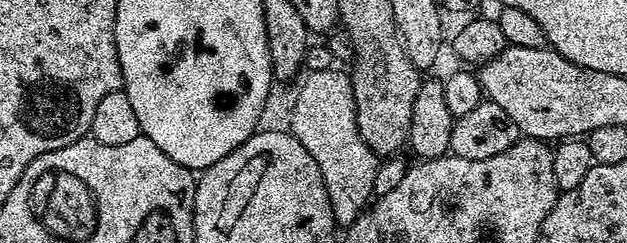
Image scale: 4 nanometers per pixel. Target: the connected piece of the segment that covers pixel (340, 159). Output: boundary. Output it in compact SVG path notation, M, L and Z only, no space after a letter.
M331 67L307 74L308 78L301 83L300 90L296 93L296 102L292 105L290 132L298 139L298 143L302 143L302 147L306 147L306 151L310 151L310 155L314 155L314 163L318 163L318 171L322 171L322 179L332 206L360 205L359 207L364 207L374 197L374 177L378 158L370 151L370 147L366 147L358 131L351 76L347 72L339 73L337 69Z

